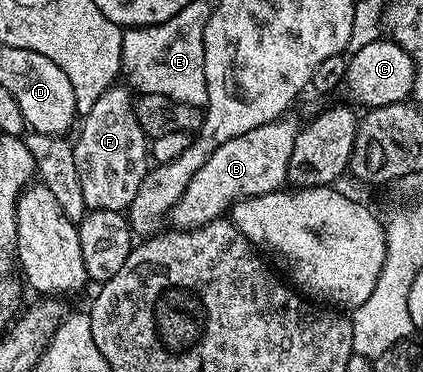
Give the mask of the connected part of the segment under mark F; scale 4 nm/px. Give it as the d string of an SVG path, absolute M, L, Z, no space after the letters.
M112 85L105 93L101 93L101 97L97 97L93 109L89 109L78 124L79 136L73 139L77 177L81 177L81 194L85 196L87 208L93 211L126 212L133 197L137 197L137 189L141 189L141 181L149 170L149 140L137 121L135 99L126 86L119 86Z

